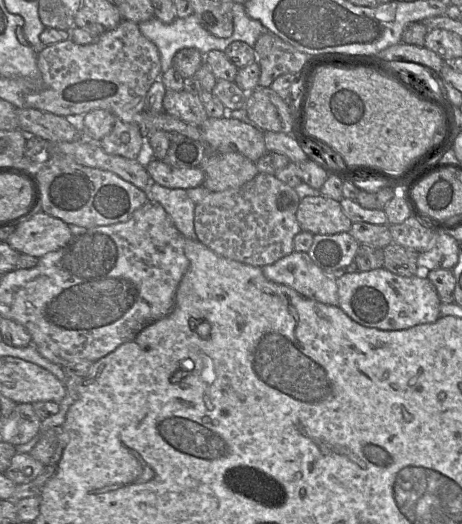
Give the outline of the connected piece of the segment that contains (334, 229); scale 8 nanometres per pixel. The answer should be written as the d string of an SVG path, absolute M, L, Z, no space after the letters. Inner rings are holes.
M322 195L300 199L296 218L301 231L310 232L313 235L349 232L352 226L339 201Z

